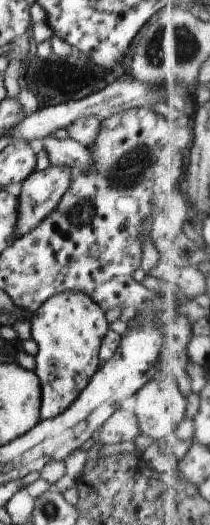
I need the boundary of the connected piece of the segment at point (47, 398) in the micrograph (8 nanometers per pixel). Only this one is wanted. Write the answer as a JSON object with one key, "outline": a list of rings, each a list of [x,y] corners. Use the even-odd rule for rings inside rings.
{"outline":[[[62,291],[52,295],[29,319],[31,339],[37,344],[34,374],[40,385],[40,419],[51,419],[64,412],[87,386],[101,365],[98,349],[109,331],[101,308],[84,293]]]}

